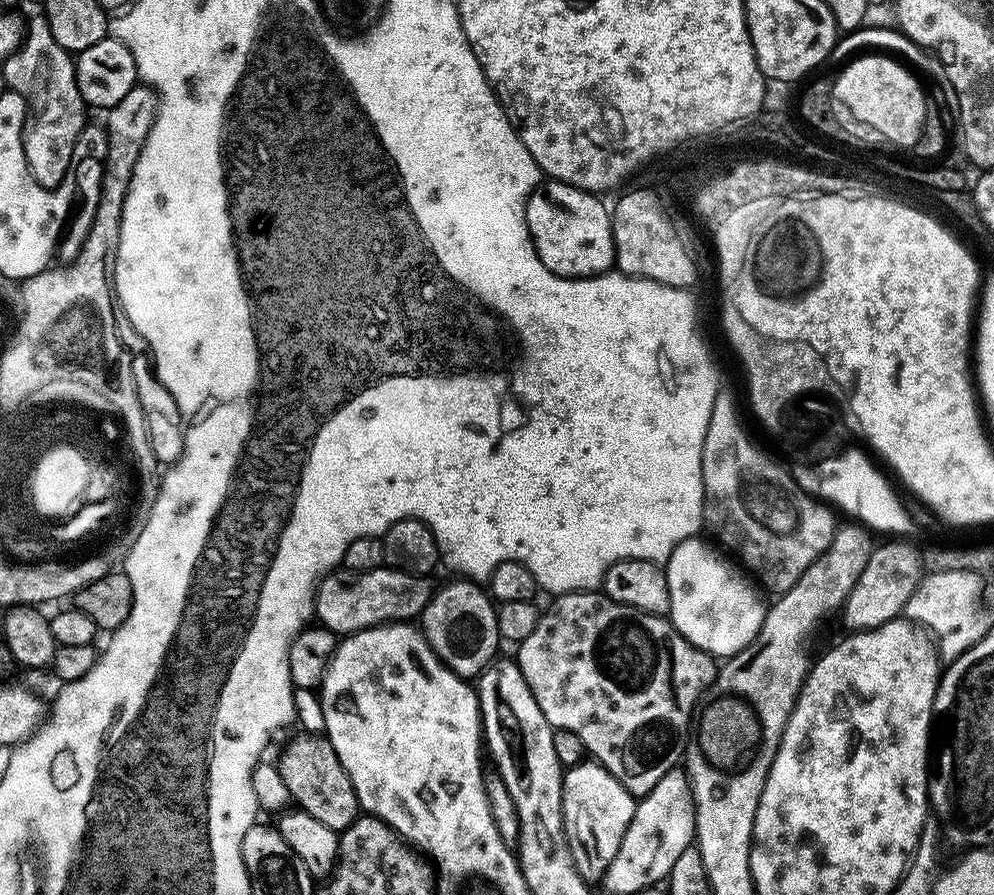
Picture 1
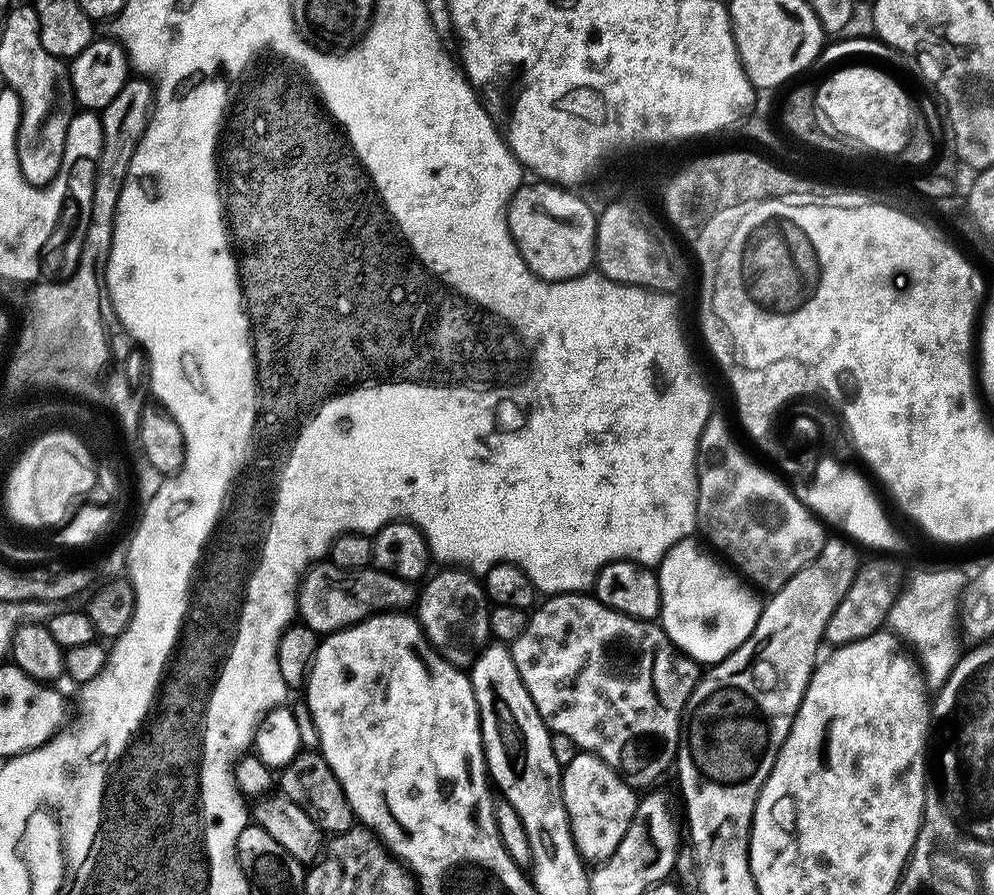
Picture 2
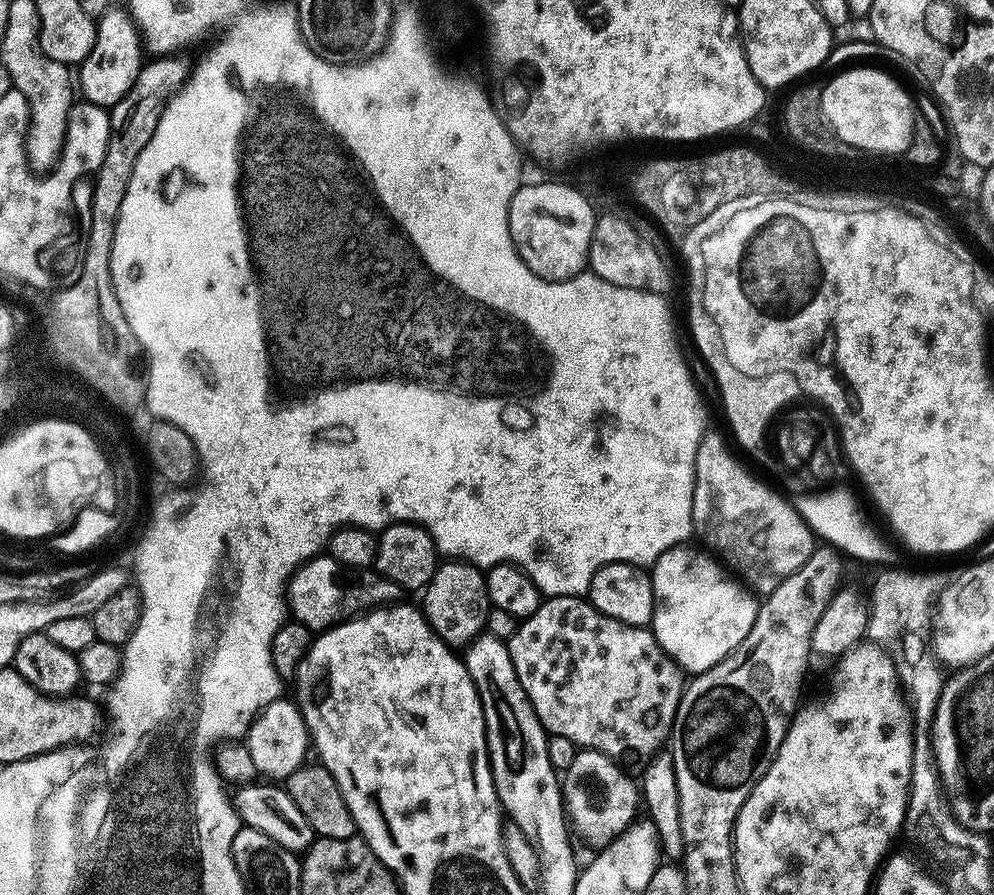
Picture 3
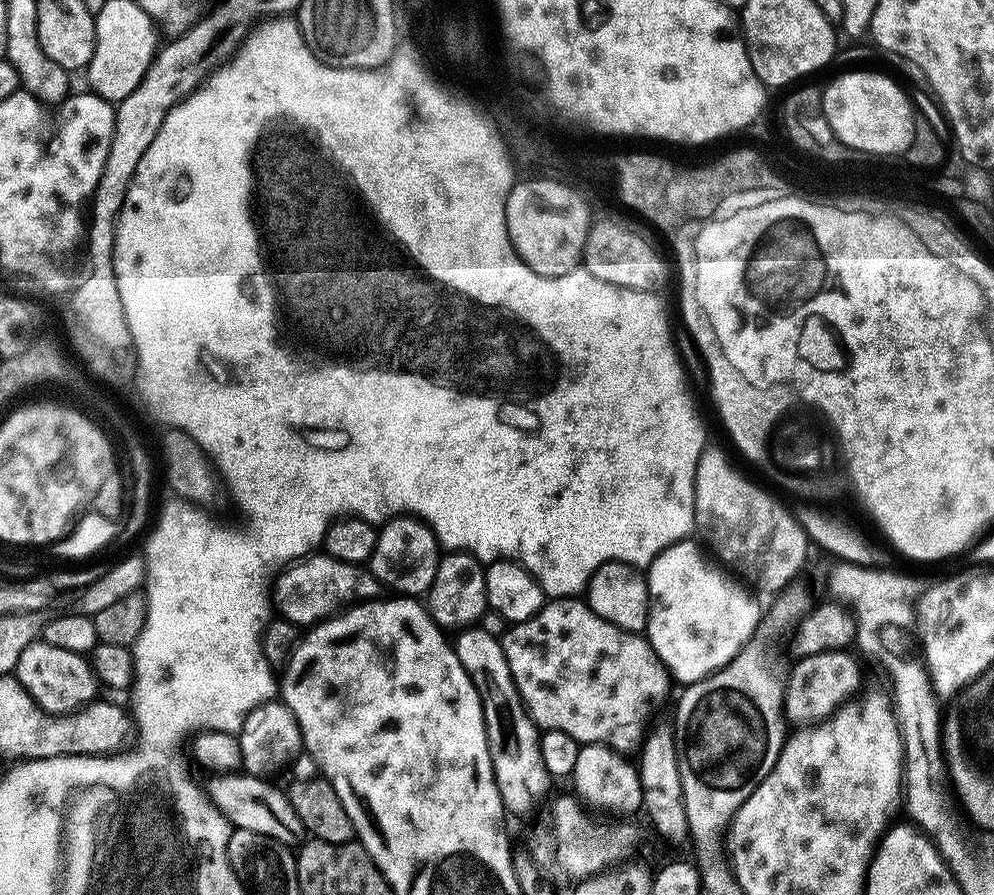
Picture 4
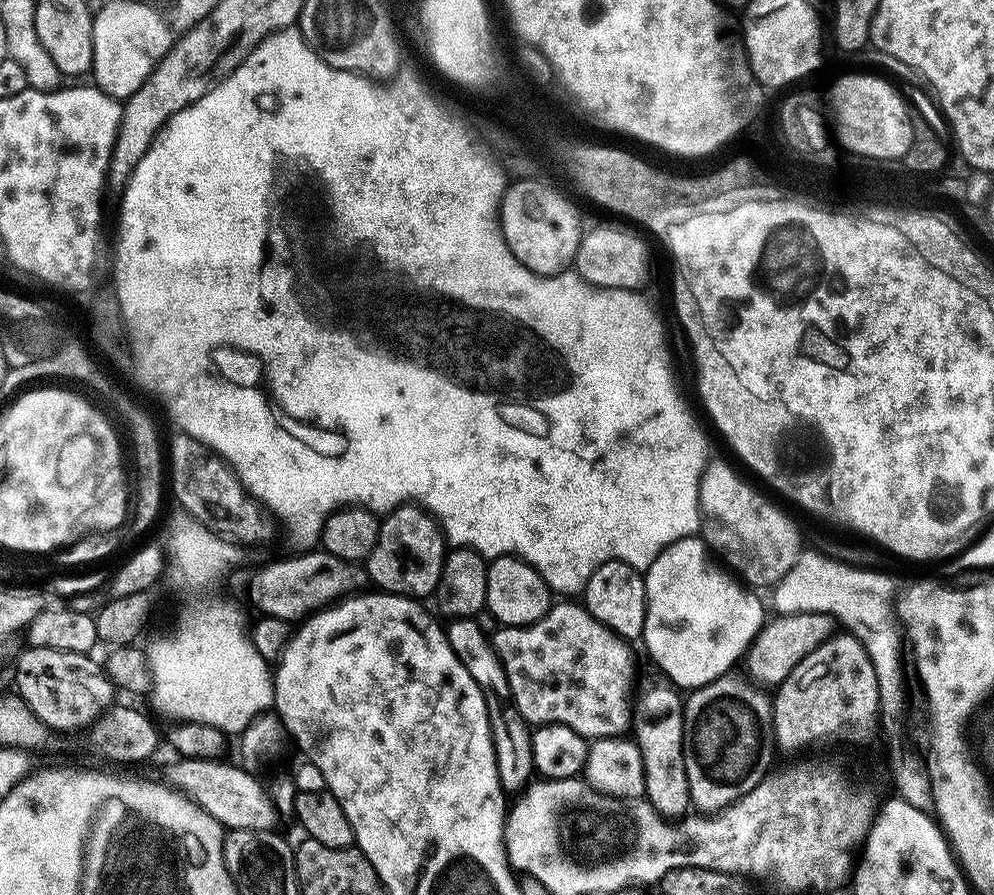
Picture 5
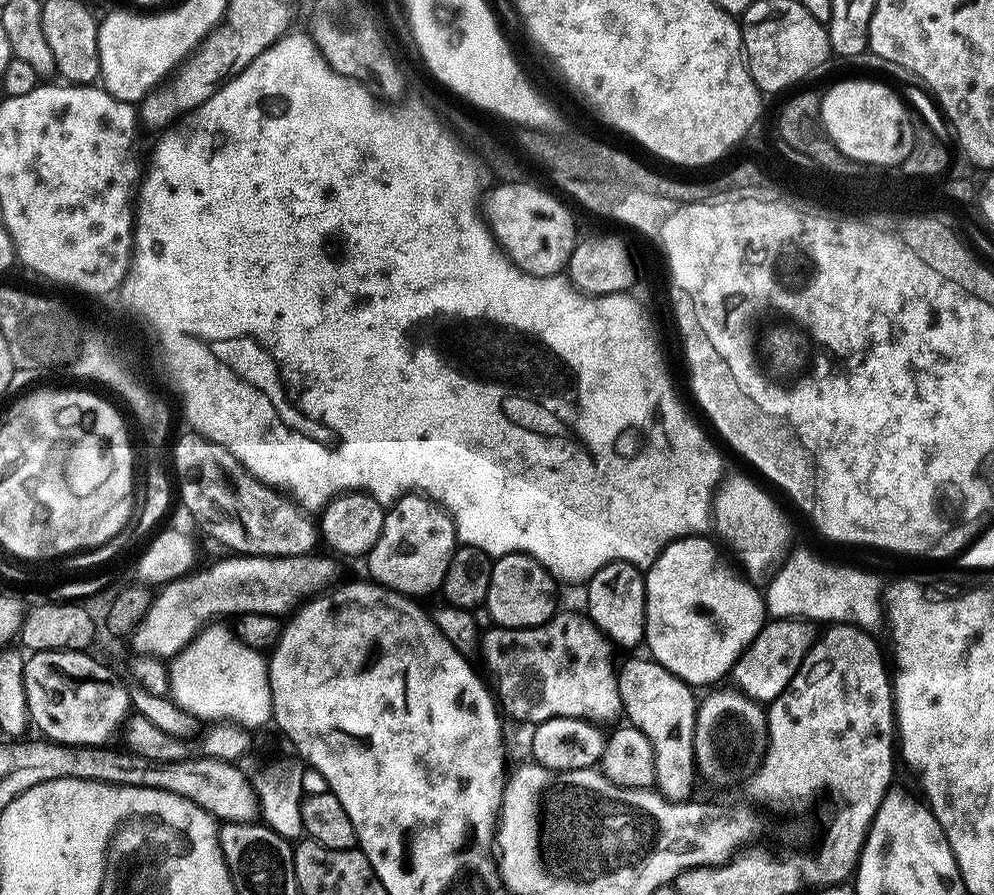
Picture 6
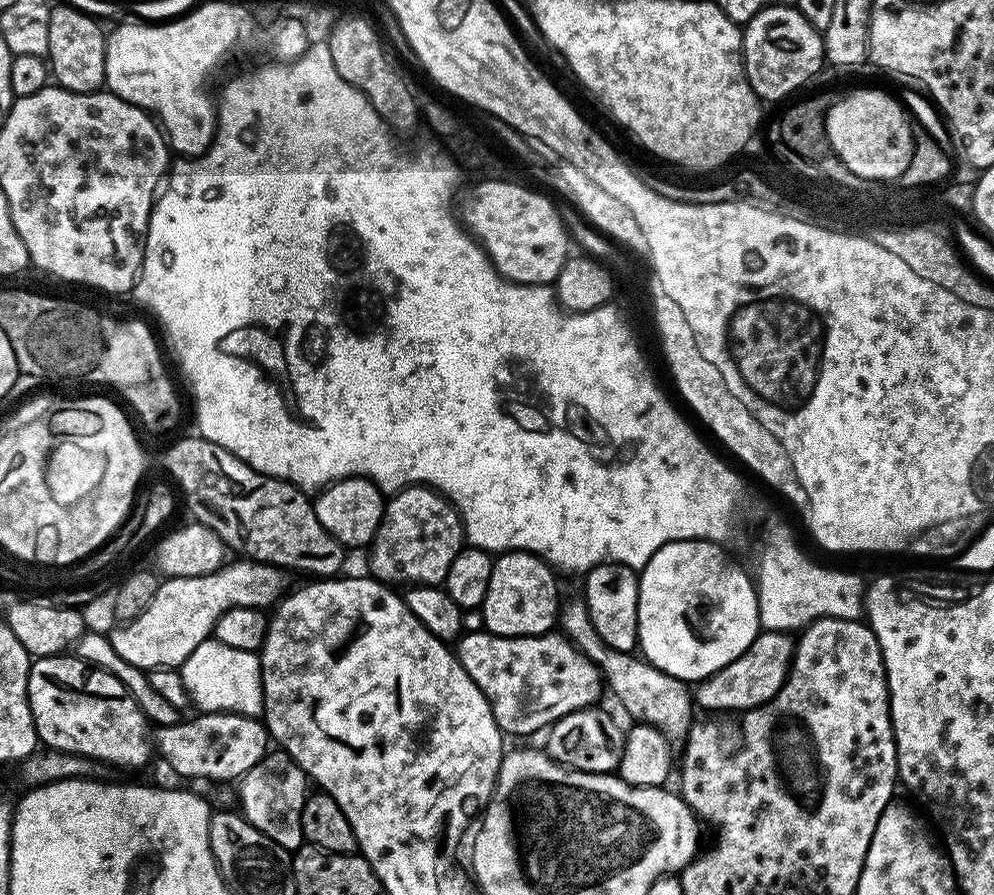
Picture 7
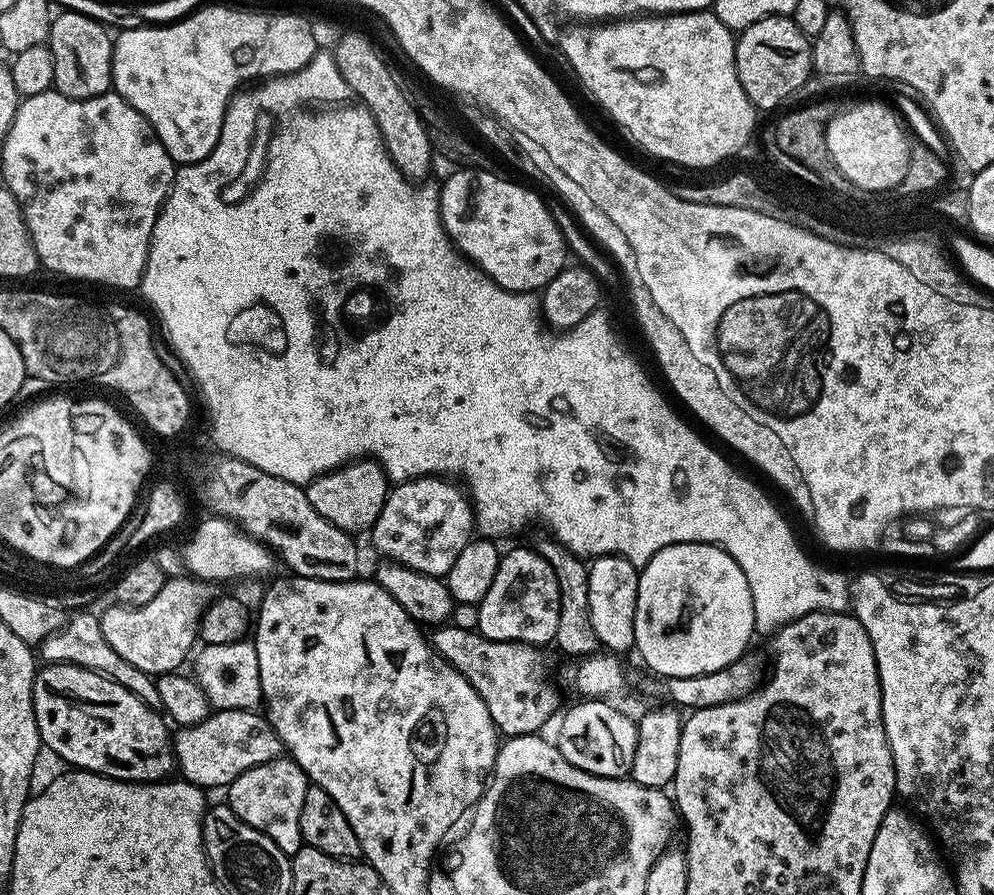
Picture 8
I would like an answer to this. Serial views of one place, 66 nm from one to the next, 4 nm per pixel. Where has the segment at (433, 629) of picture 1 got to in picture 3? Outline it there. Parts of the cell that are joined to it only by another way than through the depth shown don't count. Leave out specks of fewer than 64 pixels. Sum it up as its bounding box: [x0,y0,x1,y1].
[422,558,490,646]

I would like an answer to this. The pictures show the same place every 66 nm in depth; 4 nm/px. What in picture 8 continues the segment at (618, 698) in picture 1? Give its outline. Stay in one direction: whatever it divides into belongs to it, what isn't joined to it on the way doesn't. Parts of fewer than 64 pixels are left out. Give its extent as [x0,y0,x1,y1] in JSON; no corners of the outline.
[430,623,560,737]

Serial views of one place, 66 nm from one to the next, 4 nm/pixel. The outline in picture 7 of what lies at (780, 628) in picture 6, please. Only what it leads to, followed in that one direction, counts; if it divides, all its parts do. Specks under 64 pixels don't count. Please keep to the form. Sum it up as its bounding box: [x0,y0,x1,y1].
[694,631,794,714]

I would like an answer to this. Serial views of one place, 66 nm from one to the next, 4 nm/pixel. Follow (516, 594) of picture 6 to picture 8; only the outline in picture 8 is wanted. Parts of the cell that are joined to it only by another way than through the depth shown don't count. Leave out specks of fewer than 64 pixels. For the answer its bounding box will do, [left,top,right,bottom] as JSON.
[478,547,558,645]

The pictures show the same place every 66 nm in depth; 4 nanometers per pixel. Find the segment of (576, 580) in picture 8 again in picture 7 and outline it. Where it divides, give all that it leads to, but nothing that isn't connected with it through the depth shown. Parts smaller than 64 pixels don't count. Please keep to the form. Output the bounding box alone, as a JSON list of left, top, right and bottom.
[558,598,694,742]

